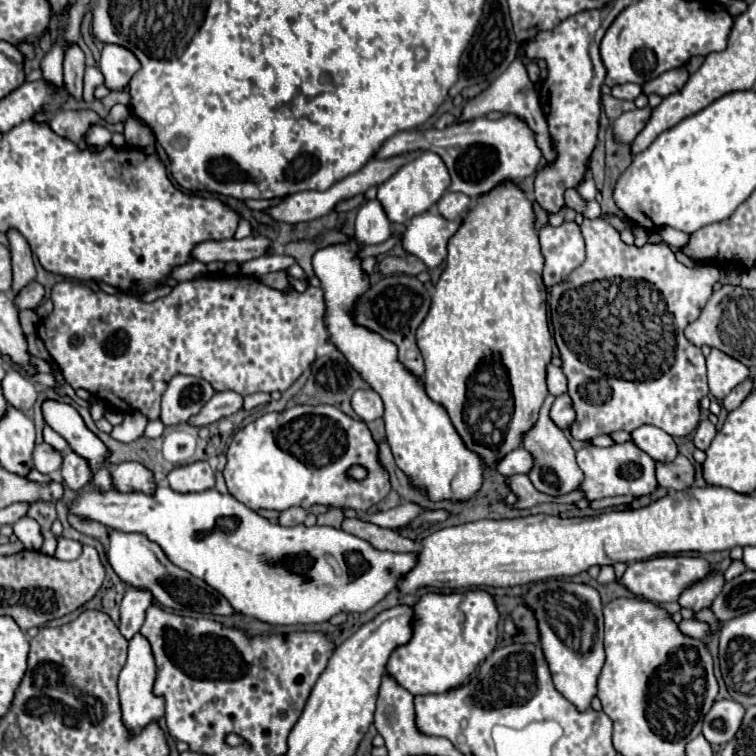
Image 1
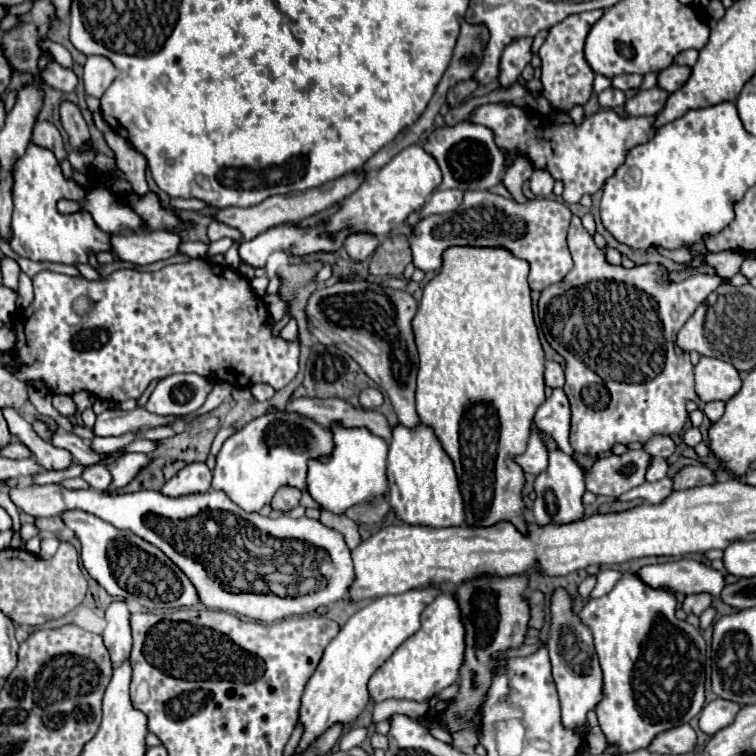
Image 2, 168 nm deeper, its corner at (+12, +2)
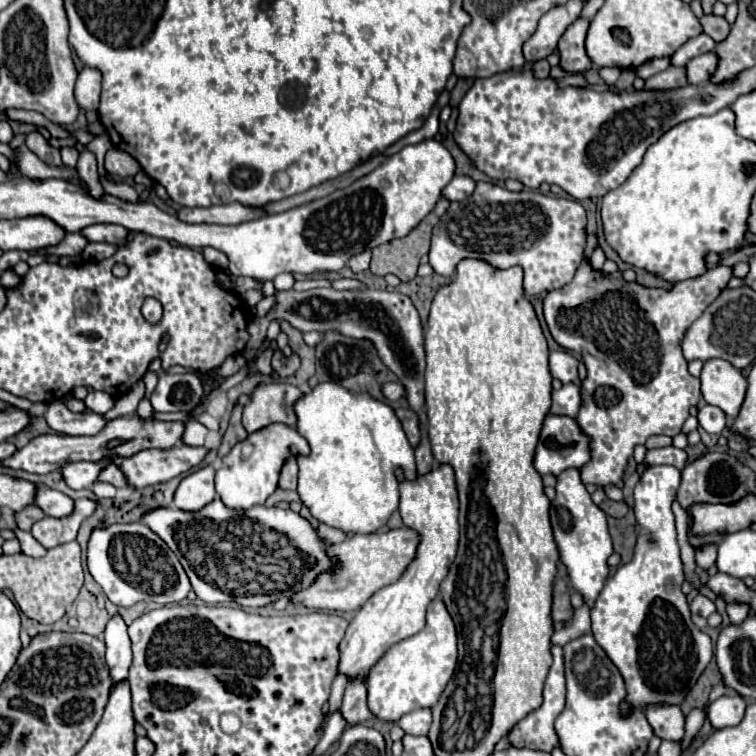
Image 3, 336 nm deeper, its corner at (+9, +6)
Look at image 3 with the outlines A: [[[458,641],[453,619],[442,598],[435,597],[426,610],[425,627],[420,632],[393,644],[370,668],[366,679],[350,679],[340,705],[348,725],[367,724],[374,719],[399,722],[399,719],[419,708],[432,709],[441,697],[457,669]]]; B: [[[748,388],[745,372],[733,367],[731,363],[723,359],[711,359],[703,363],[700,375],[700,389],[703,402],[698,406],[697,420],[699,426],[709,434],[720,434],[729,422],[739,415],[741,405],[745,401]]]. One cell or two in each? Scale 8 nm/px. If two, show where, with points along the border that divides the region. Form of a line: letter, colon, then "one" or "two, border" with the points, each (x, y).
A: two, border (365, 680), (366, 706), (374, 718)
B: two, border (703, 402), (716, 405), (729, 421)

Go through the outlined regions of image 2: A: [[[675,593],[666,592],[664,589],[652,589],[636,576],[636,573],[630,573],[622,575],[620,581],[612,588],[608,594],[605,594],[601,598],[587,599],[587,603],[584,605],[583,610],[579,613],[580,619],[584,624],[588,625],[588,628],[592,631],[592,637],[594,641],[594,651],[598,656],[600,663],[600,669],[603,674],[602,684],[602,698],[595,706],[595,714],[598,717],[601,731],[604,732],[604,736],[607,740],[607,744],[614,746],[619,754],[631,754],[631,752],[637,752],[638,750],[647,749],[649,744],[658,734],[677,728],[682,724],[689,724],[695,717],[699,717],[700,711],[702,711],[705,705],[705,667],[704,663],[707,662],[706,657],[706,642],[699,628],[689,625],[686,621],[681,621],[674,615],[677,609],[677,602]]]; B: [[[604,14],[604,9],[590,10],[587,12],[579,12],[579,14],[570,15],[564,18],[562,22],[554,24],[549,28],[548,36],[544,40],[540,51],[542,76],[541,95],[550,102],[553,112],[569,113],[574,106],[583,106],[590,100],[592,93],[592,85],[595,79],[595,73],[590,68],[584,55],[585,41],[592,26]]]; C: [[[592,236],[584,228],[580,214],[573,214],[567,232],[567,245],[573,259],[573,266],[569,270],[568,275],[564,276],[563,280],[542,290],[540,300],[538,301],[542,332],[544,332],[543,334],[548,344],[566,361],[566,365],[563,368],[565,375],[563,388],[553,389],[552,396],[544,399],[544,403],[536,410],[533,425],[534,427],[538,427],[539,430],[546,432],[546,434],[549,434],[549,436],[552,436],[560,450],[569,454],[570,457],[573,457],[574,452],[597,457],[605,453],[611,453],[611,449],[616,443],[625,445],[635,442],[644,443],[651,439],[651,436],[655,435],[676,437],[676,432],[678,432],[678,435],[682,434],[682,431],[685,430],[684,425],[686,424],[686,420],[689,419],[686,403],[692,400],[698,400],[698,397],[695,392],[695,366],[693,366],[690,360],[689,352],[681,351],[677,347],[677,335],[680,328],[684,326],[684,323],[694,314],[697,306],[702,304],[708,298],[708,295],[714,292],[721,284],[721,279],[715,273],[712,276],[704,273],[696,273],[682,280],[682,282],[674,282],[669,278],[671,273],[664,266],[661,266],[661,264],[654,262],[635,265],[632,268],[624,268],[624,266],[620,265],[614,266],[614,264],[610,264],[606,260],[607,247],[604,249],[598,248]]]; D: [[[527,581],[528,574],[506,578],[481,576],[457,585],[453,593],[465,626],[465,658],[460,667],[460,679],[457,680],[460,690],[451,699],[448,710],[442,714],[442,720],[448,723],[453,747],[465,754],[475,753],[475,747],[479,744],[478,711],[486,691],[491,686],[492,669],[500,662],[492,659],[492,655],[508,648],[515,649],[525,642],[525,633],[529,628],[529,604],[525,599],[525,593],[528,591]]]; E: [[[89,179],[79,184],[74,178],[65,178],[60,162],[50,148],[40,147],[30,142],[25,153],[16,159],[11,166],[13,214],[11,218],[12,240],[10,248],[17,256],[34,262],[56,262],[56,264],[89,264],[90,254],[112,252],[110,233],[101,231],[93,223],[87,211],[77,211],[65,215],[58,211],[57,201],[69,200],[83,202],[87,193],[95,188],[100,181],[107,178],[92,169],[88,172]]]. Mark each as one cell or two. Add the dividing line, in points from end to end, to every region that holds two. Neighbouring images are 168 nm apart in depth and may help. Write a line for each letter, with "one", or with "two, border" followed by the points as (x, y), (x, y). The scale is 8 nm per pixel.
A: one
B: one
C: two, border (563, 388), (570, 408), (568, 443), (575, 451)
D: one
E: one

